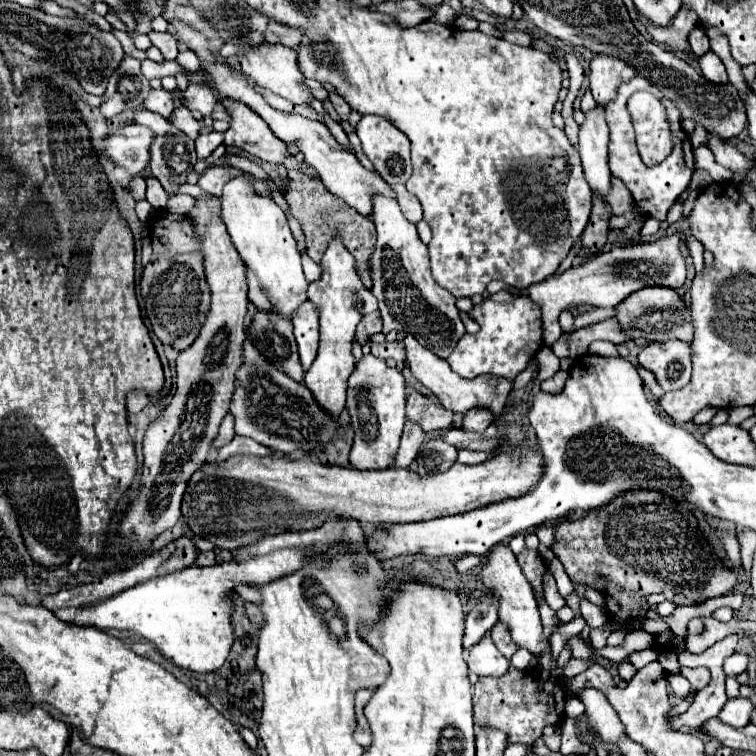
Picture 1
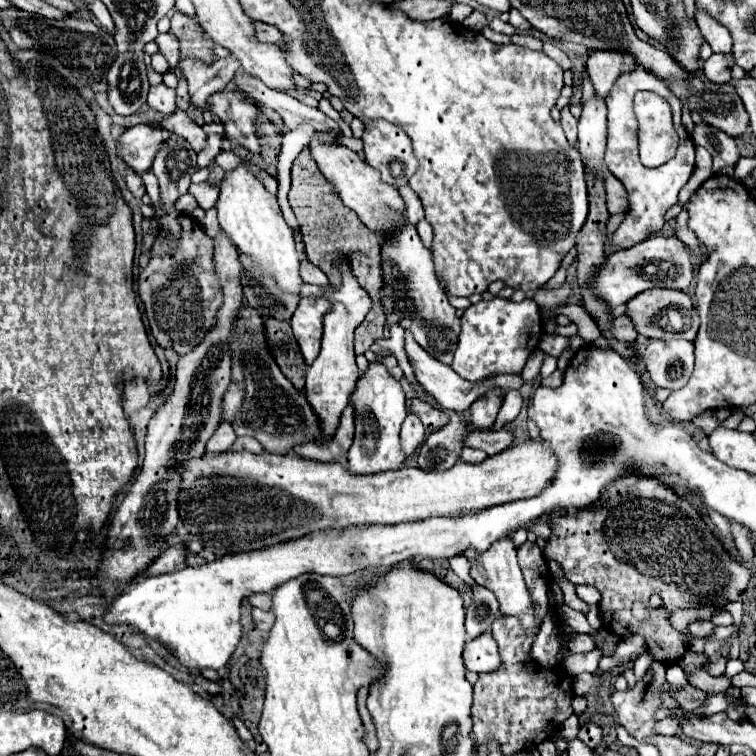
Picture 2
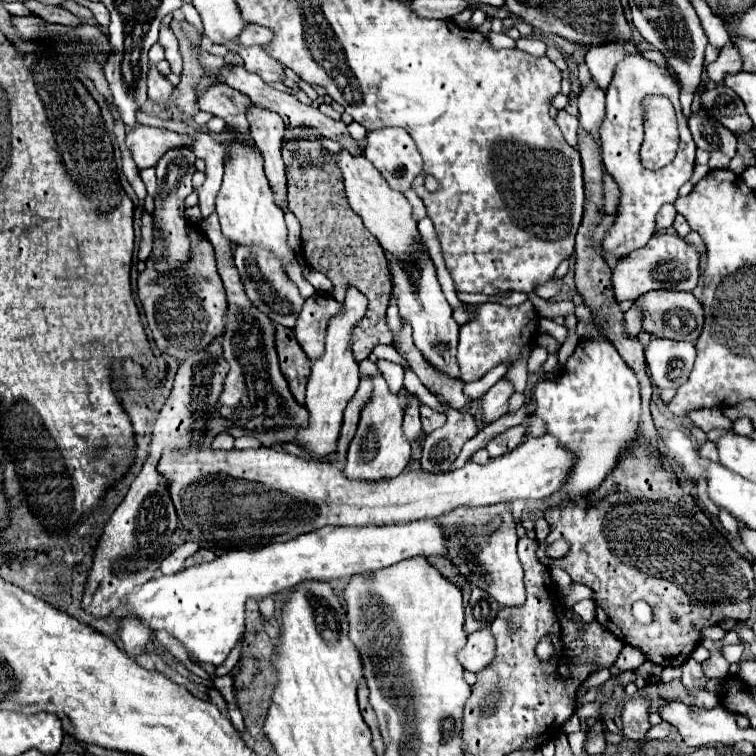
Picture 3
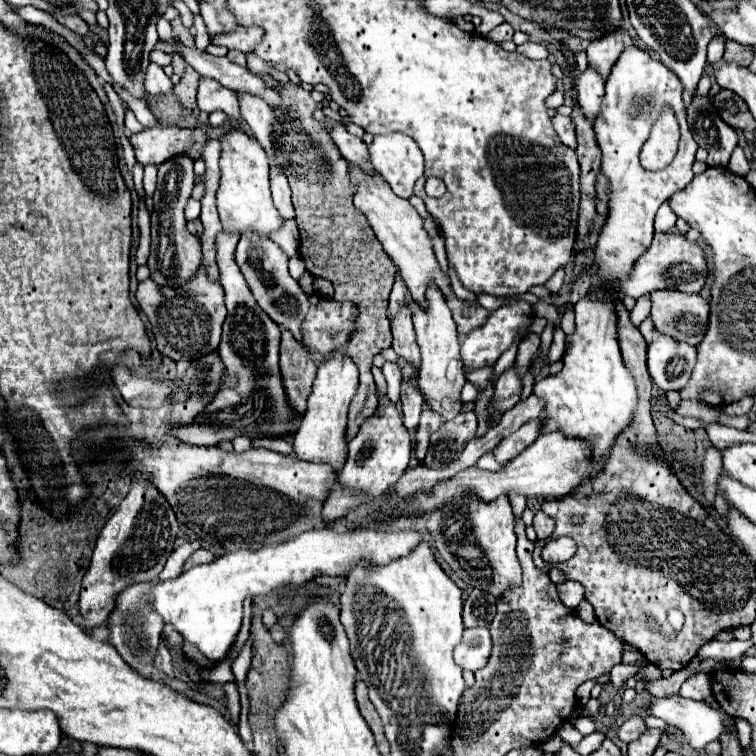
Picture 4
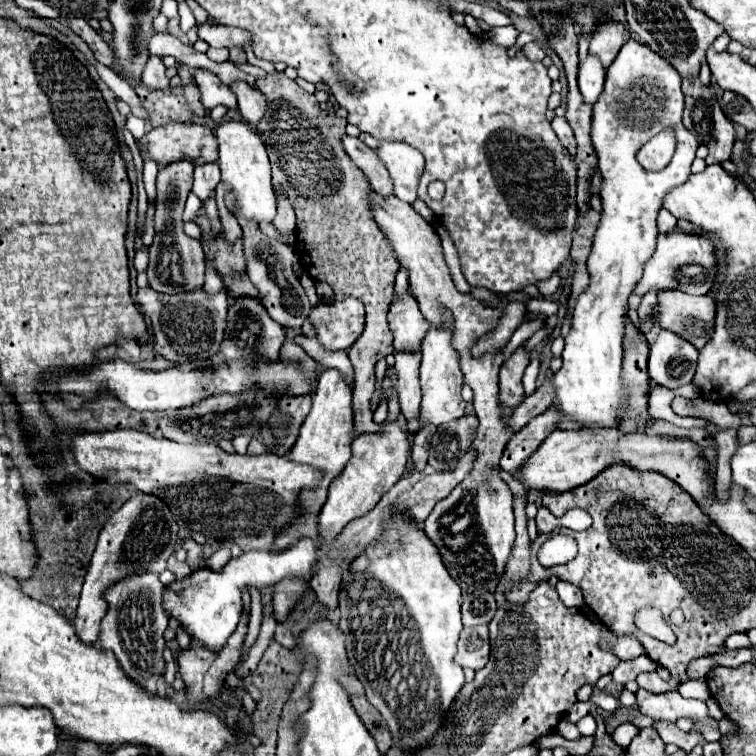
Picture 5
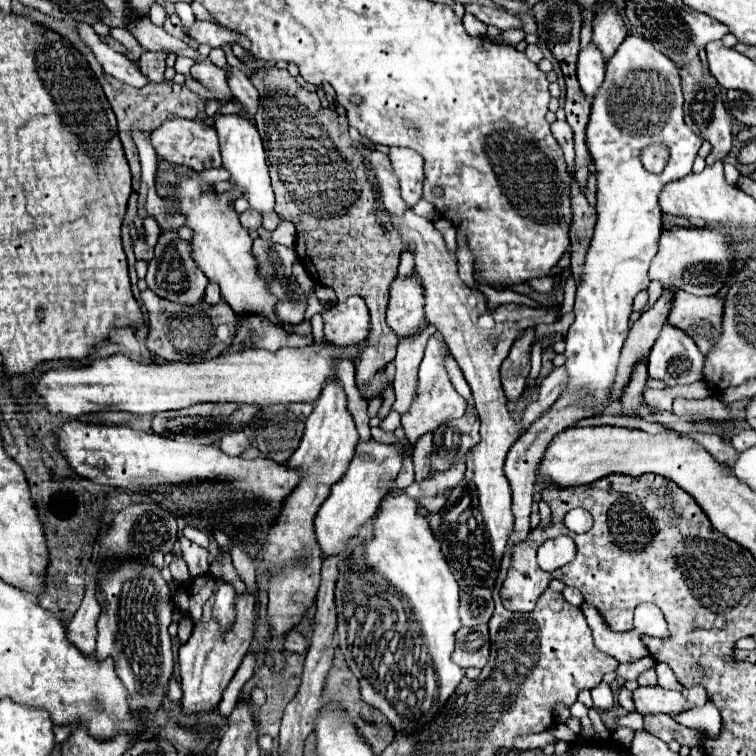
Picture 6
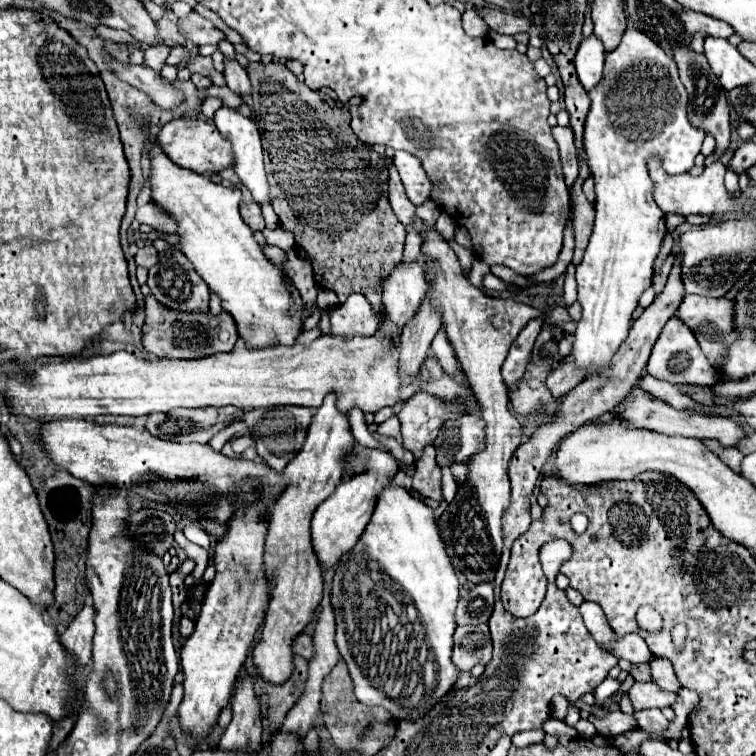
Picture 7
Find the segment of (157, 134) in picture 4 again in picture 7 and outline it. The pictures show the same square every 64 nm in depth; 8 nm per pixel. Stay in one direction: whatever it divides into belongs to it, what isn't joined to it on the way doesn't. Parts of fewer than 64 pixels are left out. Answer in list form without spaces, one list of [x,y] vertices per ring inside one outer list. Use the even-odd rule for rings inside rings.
[[[176,118],[164,124],[156,136],[158,146],[162,152],[178,166],[200,172],[200,174],[212,174],[228,168],[232,164],[232,150],[228,148],[228,140],[216,132],[214,124],[208,124],[204,120],[188,120],[188,118]]]

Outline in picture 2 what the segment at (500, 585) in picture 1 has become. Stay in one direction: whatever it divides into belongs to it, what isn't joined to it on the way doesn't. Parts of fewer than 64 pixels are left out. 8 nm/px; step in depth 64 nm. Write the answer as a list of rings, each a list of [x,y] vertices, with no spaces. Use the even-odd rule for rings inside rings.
[[[504,538],[498,540],[496,544],[492,544],[492,548],[488,548],[488,552],[462,552],[464,556],[472,558],[472,570],[470,576],[476,580],[476,584],[488,588],[494,592],[494,596],[500,602],[500,612],[502,616],[514,616],[520,620],[522,630],[526,632],[534,632],[536,630],[536,614],[534,614],[534,604],[530,598],[530,592],[526,588],[526,582],[522,578],[520,566],[516,562],[516,548],[512,544],[512,538]]]

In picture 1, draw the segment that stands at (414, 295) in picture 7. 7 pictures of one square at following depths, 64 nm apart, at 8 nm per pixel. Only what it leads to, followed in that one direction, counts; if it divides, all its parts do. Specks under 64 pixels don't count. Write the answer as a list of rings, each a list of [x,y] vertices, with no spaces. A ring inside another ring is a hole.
[[[407,333],[404,338],[404,346],[406,350],[406,359],[408,366],[412,370],[412,374],[426,386],[434,392],[434,396],[438,396],[438,400],[442,402],[444,408],[452,410],[452,412],[460,412],[460,414],[466,414],[468,410],[472,408],[486,408],[494,414],[494,422],[500,424],[502,422],[502,416],[500,416],[500,410],[504,408],[506,404],[506,398],[512,390],[512,382],[510,380],[500,380],[498,376],[476,376],[472,380],[466,380],[466,378],[460,378],[456,376],[450,368],[448,368],[448,362],[446,360],[440,360],[434,352],[428,352],[426,348],[422,348],[416,338],[412,334]]]

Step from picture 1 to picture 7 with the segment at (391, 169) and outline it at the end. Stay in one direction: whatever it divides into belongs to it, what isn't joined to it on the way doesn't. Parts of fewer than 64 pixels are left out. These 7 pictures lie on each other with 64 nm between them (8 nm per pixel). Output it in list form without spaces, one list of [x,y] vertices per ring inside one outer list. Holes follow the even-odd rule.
[[[398,150],[394,154],[394,166],[398,168],[398,174],[402,178],[408,200],[416,206],[426,202],[432,186],[430,186],[430,180],[426,178],[426,172],[424,172],[420,160],[416,156],[412,156],[410,152]]]

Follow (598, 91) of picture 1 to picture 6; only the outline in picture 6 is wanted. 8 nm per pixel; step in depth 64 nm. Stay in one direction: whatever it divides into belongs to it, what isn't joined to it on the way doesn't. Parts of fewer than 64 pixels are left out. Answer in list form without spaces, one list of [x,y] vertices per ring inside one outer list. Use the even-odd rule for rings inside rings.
[[[604,4],[604,12],[600,12],[600,16],[596,16],[592,26],[594,26],[592,44],[602,52],[604,60],[610,60],[612,54],[616,52],[616,48],[628,36],[628,30],[626,30],[622,18],[618,16],[616,8],[612,8],[610,4]]]

